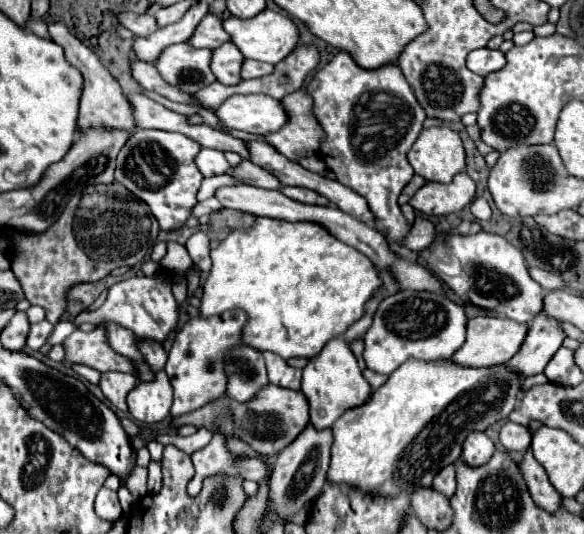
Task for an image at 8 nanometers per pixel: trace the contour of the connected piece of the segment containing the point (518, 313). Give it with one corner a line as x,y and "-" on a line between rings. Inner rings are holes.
479,232
473,236
459,236
453,234
445,240
443,248
451,252
463,264
461,276
447,276
443,272
435,272
447,288
451,288
459,298
473,302
475,306
493,310
501,316
513,318
521,324
529,324
543,312
543,288
529,276
525,258
513,244
509,244
503,236

